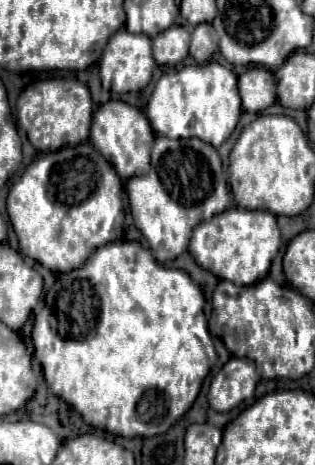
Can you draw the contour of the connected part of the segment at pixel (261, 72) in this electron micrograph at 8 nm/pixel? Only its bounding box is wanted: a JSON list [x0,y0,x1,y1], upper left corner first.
[239,67,275,113]

